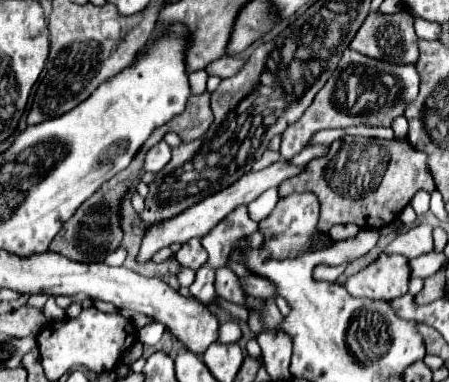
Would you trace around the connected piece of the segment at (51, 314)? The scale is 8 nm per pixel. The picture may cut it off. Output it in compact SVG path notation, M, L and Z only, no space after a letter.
M49 298L49 300L47 300L47 304L45 304L45 308L43 308L43 314L45 314L45 318L51 320L51 322L65 318L65 310L55 304L55 298Z

